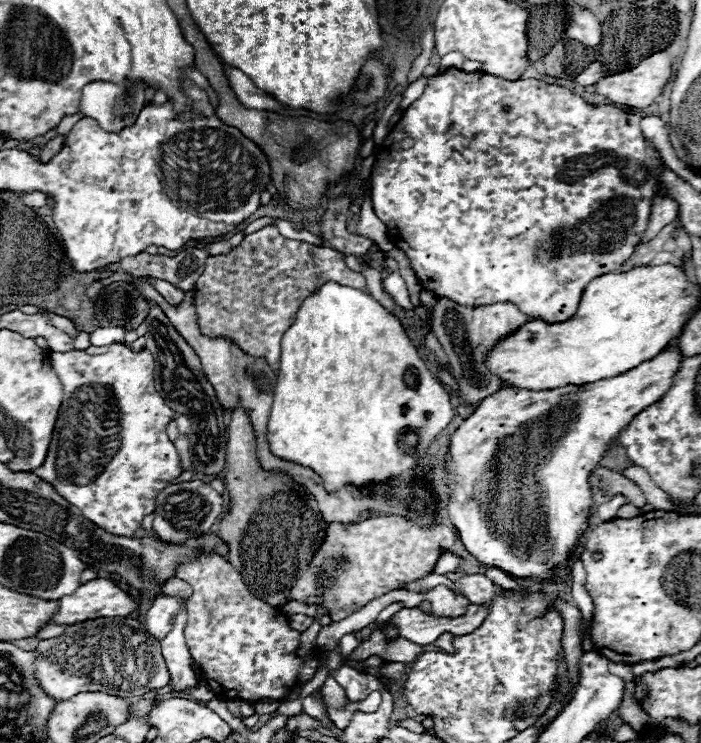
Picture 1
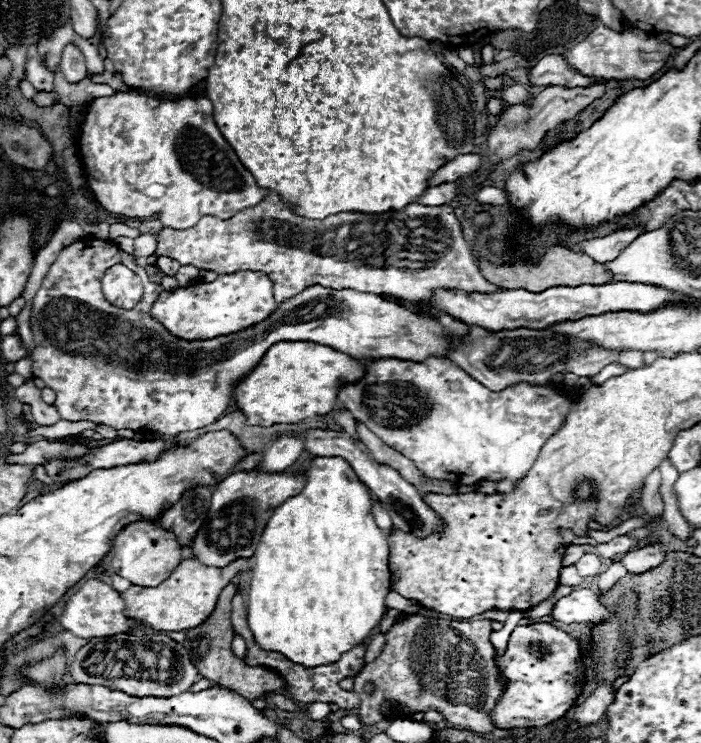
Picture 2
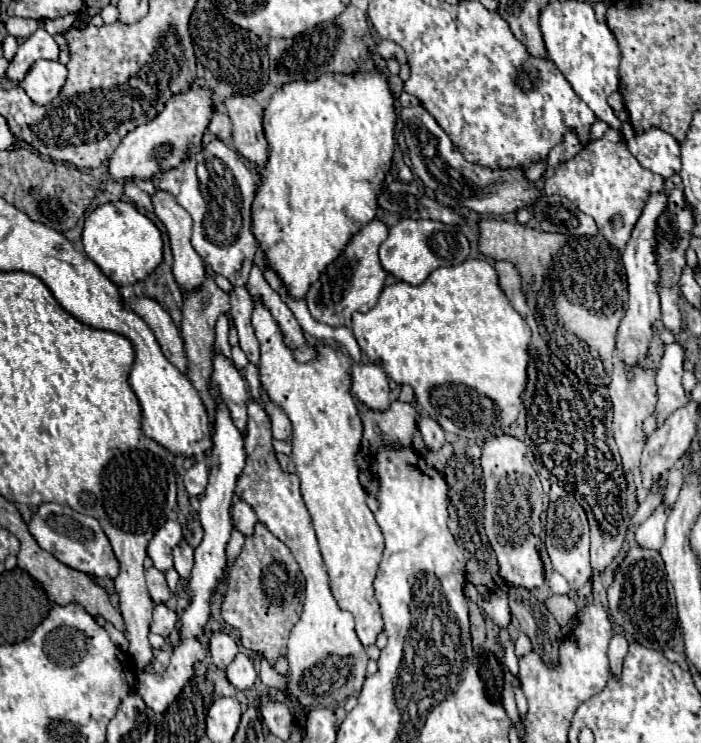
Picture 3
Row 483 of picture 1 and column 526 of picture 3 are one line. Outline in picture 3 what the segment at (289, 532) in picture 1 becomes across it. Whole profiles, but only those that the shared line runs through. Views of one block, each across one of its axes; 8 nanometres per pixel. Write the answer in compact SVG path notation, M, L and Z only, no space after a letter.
M480 222L480 252L494 260L510 260L522 274L522 290L536 320L544 324L542 338L580 380L606 386L612 376L614 334L628 304L626 284L618 272L610 244L602 234L564 236L506 222Z

